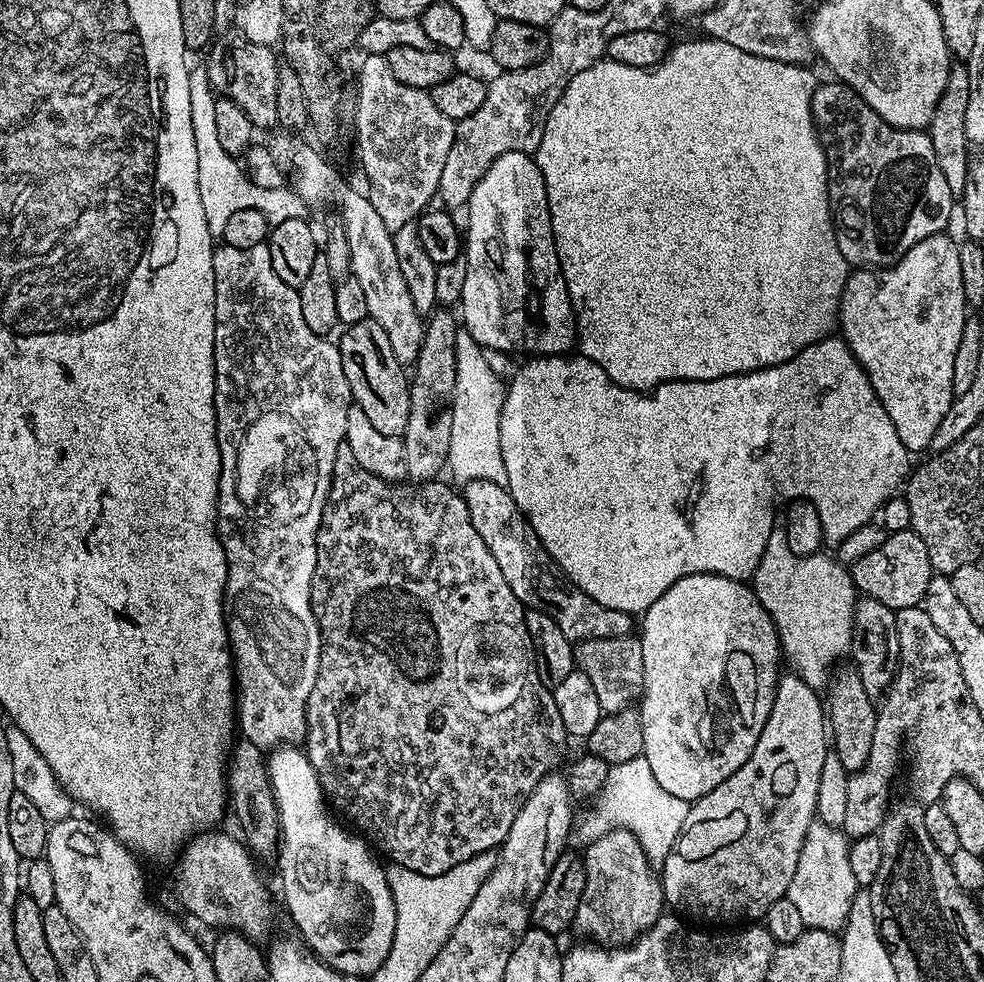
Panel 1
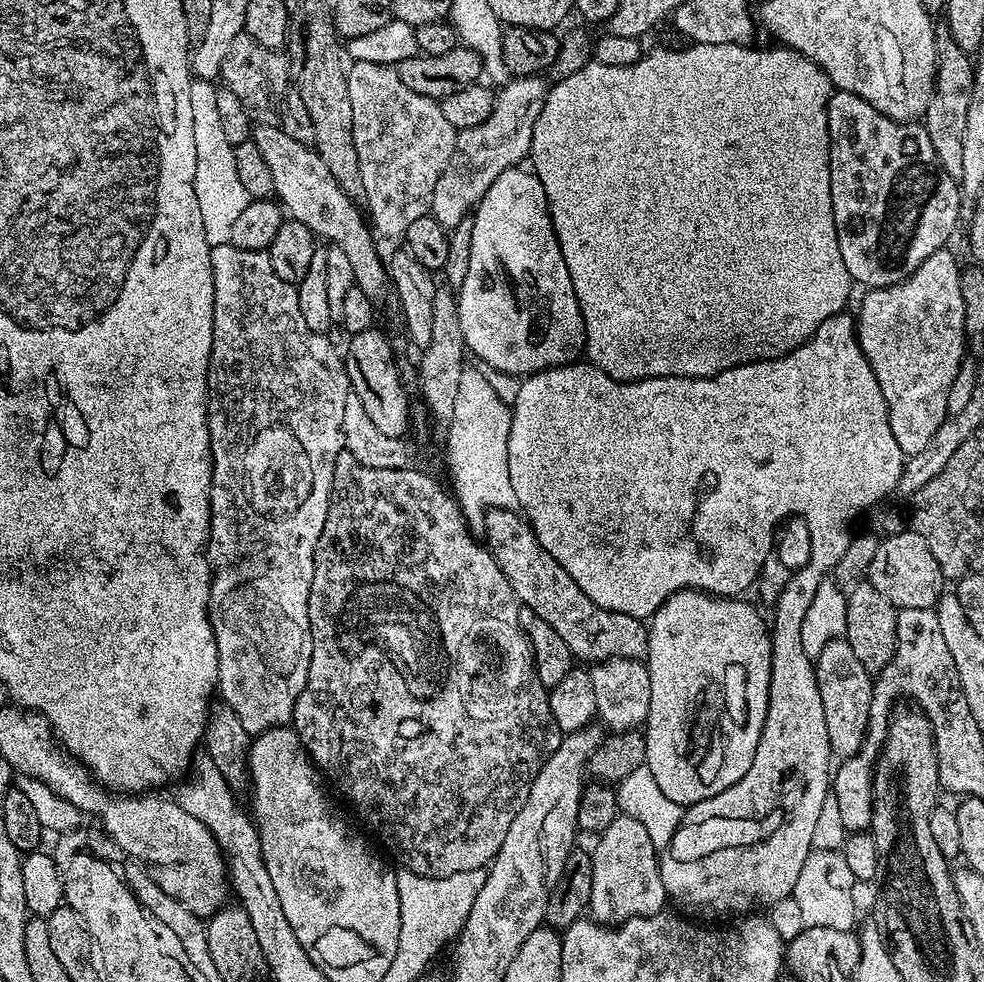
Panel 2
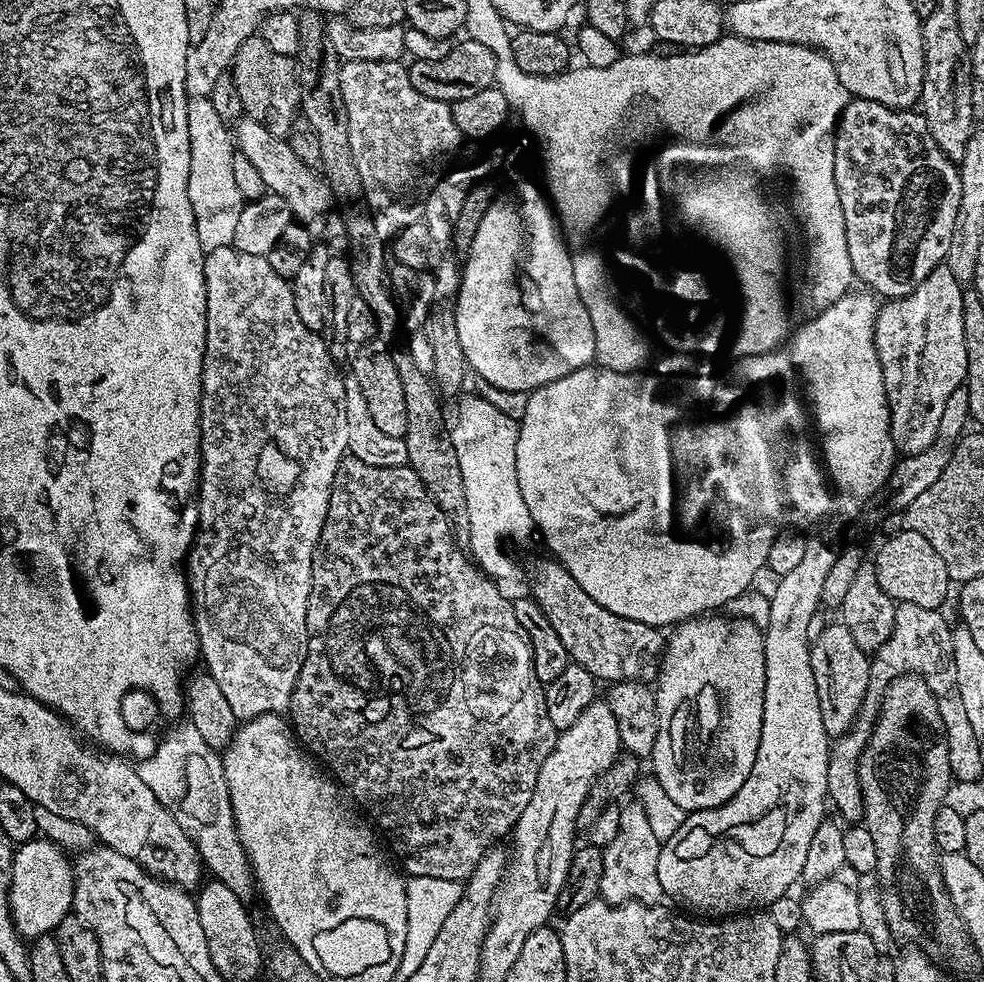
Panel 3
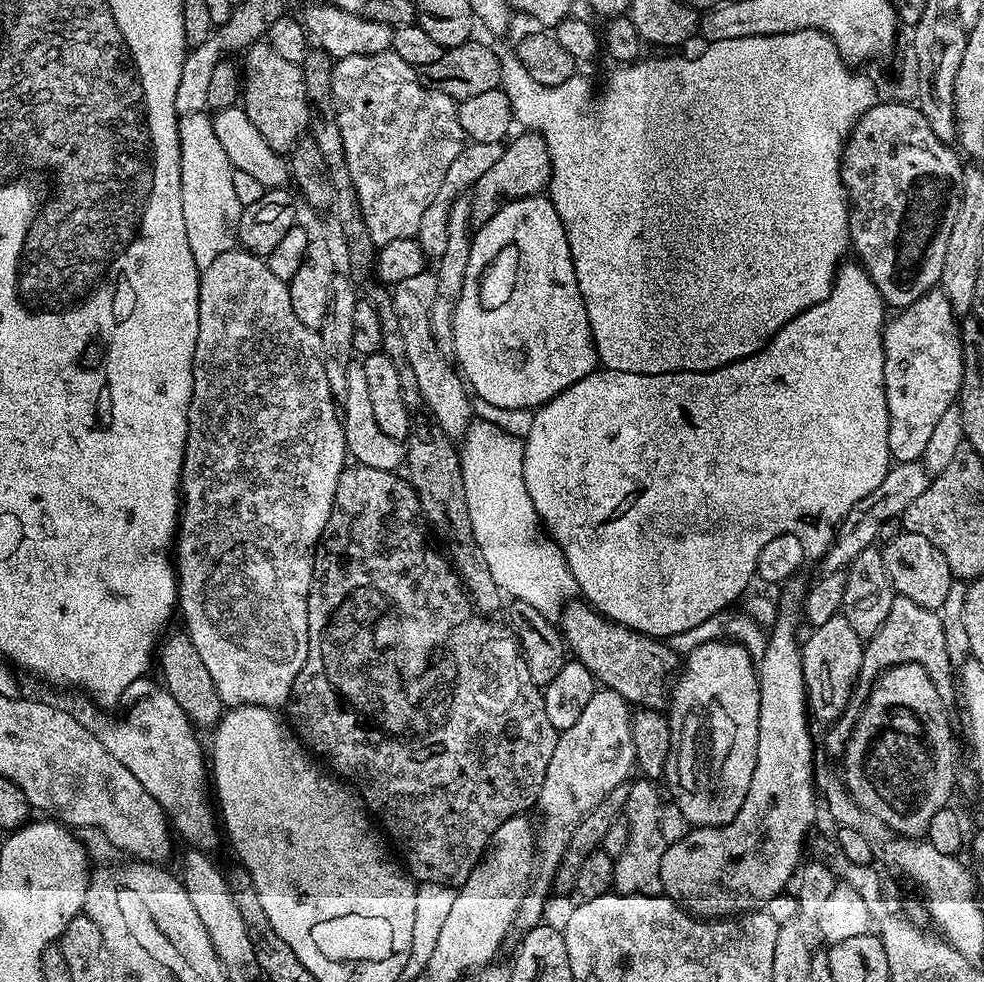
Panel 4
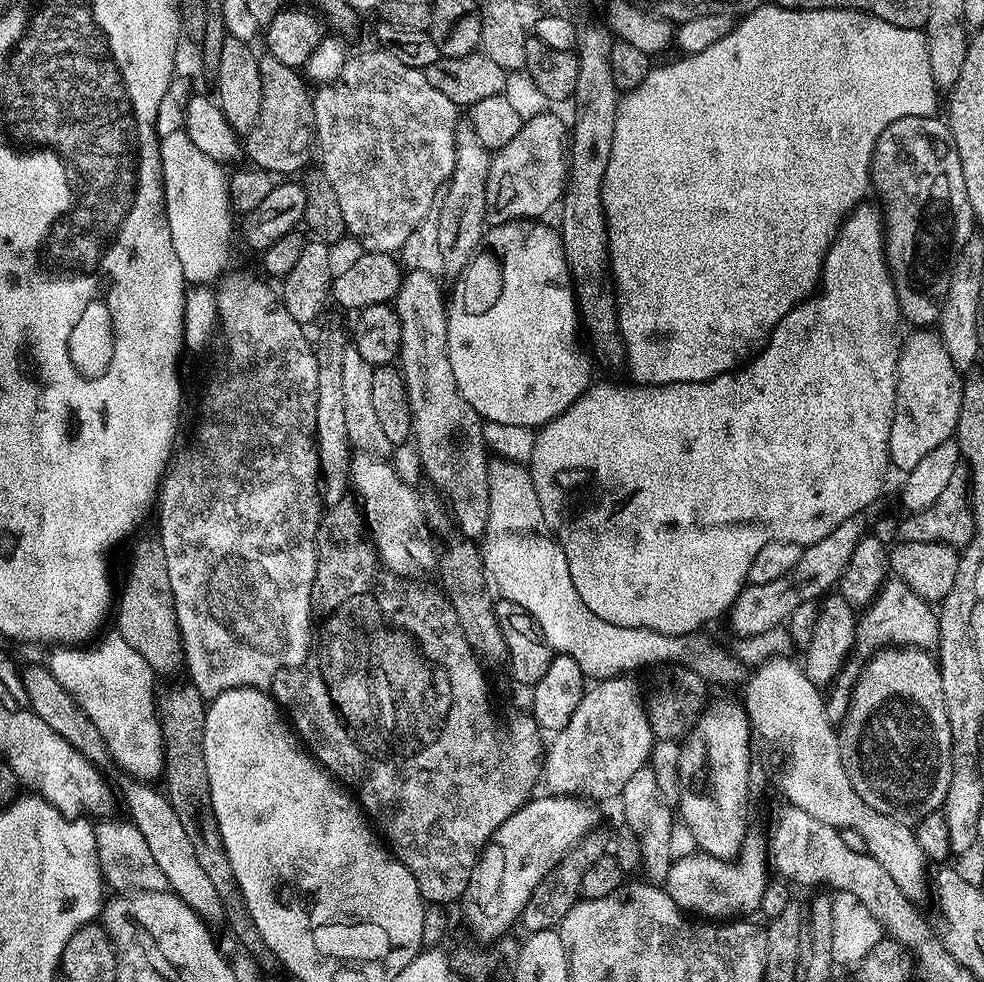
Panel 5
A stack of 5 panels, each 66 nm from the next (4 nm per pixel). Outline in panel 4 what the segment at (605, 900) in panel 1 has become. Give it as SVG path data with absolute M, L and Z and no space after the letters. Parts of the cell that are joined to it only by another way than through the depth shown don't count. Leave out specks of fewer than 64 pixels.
M647 778L639 779L633 779L628 784L628 797L622 813L628 827L628 841L612 865L612 888L622 896L629 896L635 892L640 896L659 896L662 892L660 867L666 847L666 842L660 833L662 799L660 800L660 792L653 781Z

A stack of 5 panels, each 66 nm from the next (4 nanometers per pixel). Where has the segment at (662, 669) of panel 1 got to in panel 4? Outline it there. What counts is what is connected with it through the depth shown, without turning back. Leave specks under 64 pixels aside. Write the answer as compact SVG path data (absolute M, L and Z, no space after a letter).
M711 640L705 644L700 644L691 652L687 653L682 660L682 671L679 673L680 681L670 692L670 728L674 733L672 750L668 754L668 764L664 768L664 776L668 780L668 788L672 791L671 799L682 810L684 819L689 825L698 828L718 828L722 824L729 822L736 817L738 810L742 810L742 802L746 798L746 790L750 790L750 778L754 778L754 766L756 765L756 755L758 754L758 714L760 713L760 677L754 657L744 645L737 642L725 642L723 640Z

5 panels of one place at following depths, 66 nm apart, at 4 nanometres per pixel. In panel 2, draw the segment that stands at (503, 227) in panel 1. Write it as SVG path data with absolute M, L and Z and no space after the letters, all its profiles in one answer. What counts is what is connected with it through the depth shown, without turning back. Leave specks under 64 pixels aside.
M507 168L498 174L476 205L470 220L472 236L468 240L470 270L466 270L466 282L462 282L458 290L458 318L462 318L465 349L471 355L473 352L482 363L515 378L571 364L586 348L582 310L574 294L574 282L570 282L570 270L566 270L560 253L548 213L546 190L535 171L525 168Z

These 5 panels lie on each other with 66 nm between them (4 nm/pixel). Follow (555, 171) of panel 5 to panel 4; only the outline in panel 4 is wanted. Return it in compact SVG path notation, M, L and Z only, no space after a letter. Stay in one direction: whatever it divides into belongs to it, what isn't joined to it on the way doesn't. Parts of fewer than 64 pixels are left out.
M524 130L519 134L521 136L513 135L503 145L504 153L481 176L477 175L471 185L470 226L473 230L481 228L486 222L490 222L490 218L494 218L494 214L500 209L502 198L539 196L547 189L548 180L552 177L552 167L546 142L536 132Z

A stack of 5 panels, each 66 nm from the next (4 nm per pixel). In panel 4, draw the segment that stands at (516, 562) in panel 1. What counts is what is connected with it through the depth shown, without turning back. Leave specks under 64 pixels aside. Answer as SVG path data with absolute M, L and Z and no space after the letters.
M582 600L565 605L558 618L558 627L573 659L586 666L603 687L618 693L629 705L639 709L659 711L667 705L666 678L673 671L674 674L680 664L679 653L667 643L614 623Z

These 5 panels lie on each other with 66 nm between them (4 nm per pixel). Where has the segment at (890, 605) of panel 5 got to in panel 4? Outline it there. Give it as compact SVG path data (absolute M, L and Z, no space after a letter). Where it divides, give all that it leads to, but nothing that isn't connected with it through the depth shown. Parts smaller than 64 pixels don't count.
M893 595L890 614L886 614L886 622L875 634L867 637L862 654L862 666L860 667L860 678L852 690L852 703L846 706L842 716L836 719L827 729L824 736L824 748L830 755L836 758L843 757L848 745L848 733L850 722L860 717L860 708L868 700L868 694L872 685L887 668L893 668L899 664L917 664L930 674L942 702L946 706L952 706L958 700L958 680L954 675L952 659L946 654L946 630L942 630L939 611L923 608L905 596Z

